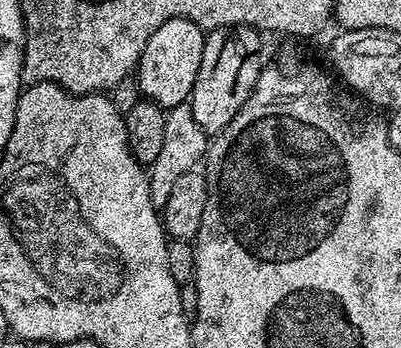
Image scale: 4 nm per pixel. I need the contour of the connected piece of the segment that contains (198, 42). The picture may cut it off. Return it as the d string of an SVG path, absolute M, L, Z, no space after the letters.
M176 18L164 22L164 26L152 34L144 54L138 60L136 77L138 88L142 91L139 93L167 110L187 103L194 91L196 74L200 74L200 58L204 58L205 41L203 29L195 26L191 20Z

